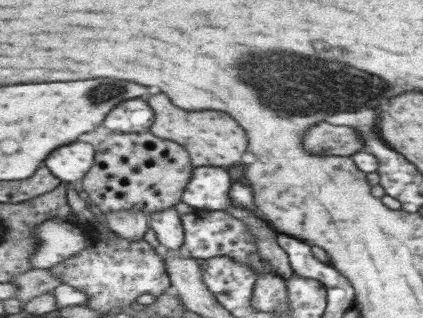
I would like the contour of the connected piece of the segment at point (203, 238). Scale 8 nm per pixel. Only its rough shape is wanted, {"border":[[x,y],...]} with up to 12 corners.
{"border":[[226,211],[182,214],[183,258],[258,253],[246,223]]}

